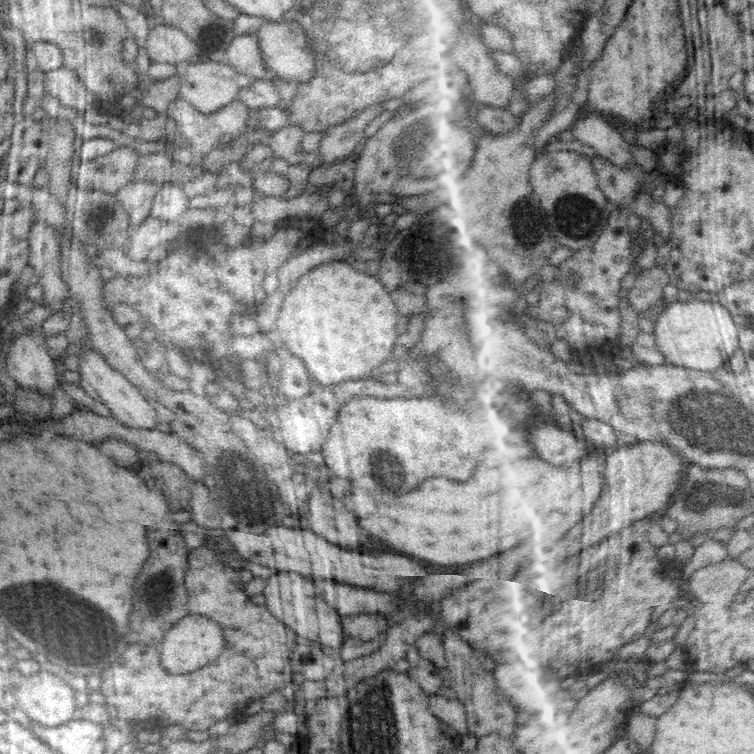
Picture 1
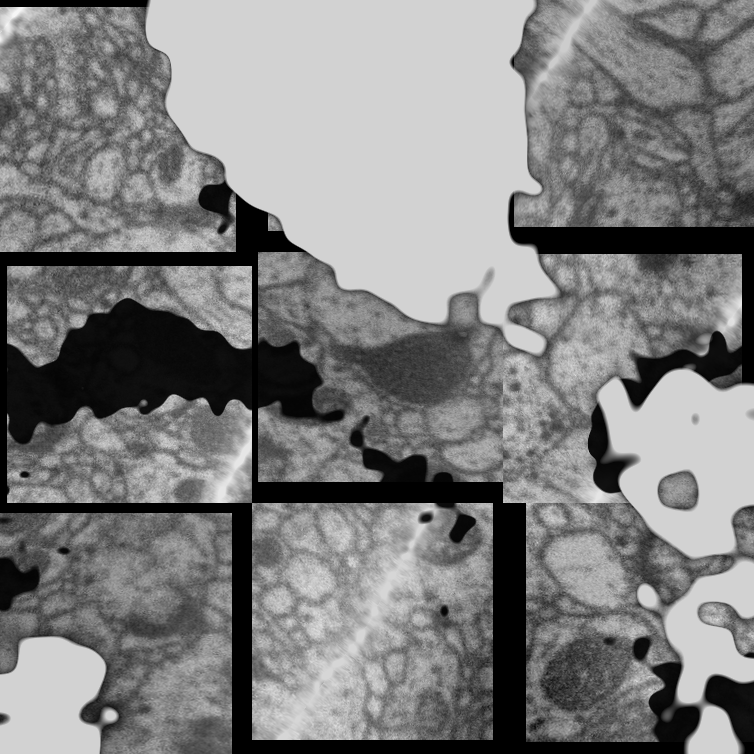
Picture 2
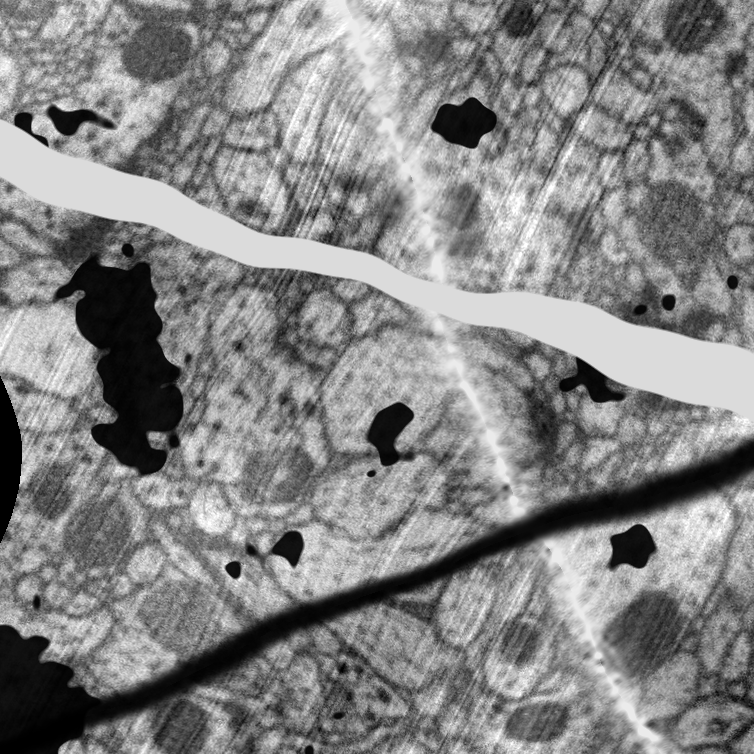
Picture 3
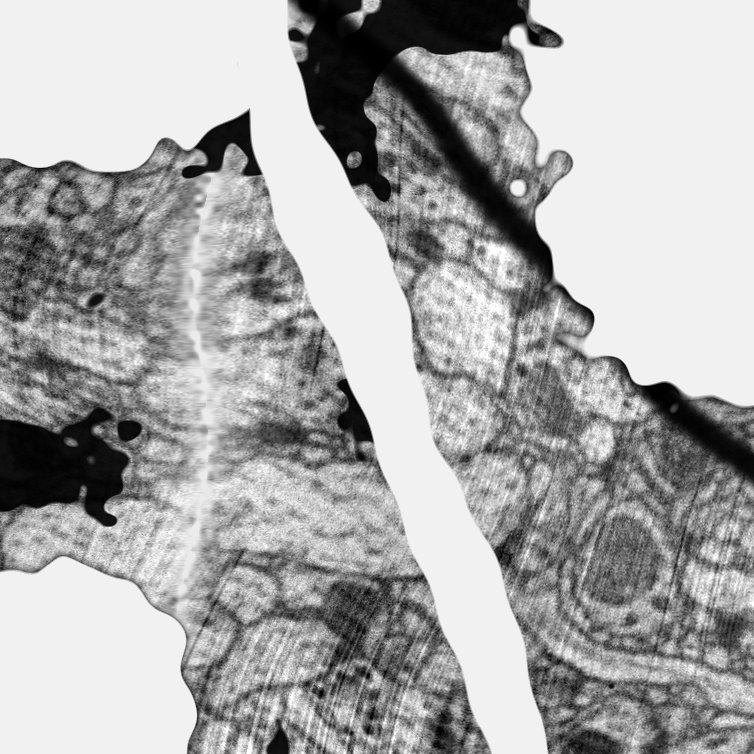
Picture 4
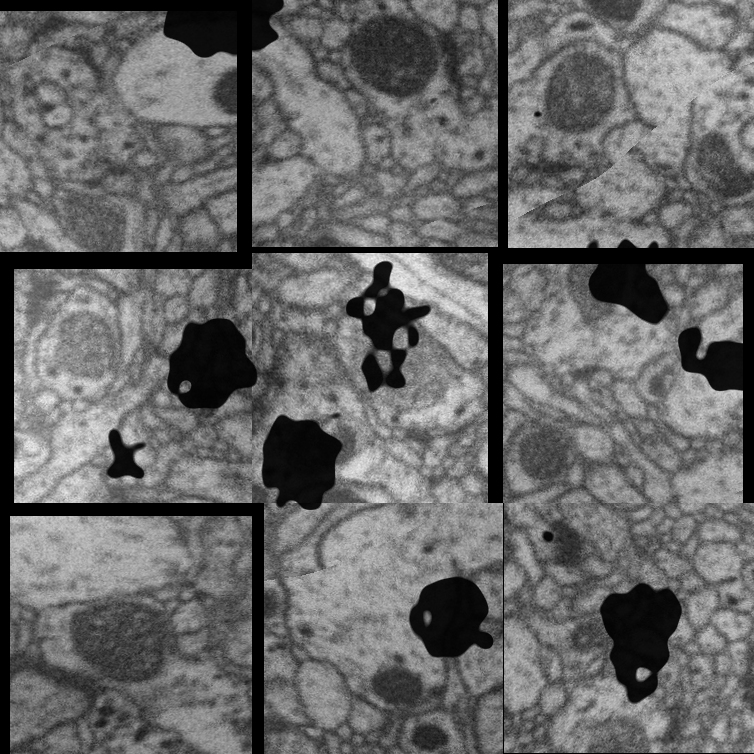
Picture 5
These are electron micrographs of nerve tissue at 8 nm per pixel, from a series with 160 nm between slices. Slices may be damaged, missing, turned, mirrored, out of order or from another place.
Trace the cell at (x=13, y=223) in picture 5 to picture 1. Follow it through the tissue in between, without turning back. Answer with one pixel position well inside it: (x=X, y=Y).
(x=553, y=444)

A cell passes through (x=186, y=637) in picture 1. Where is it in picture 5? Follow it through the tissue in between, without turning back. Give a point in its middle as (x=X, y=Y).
(x=486, y=655)

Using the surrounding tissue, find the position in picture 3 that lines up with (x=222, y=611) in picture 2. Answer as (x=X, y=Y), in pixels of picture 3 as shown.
(x=486, y=44)

